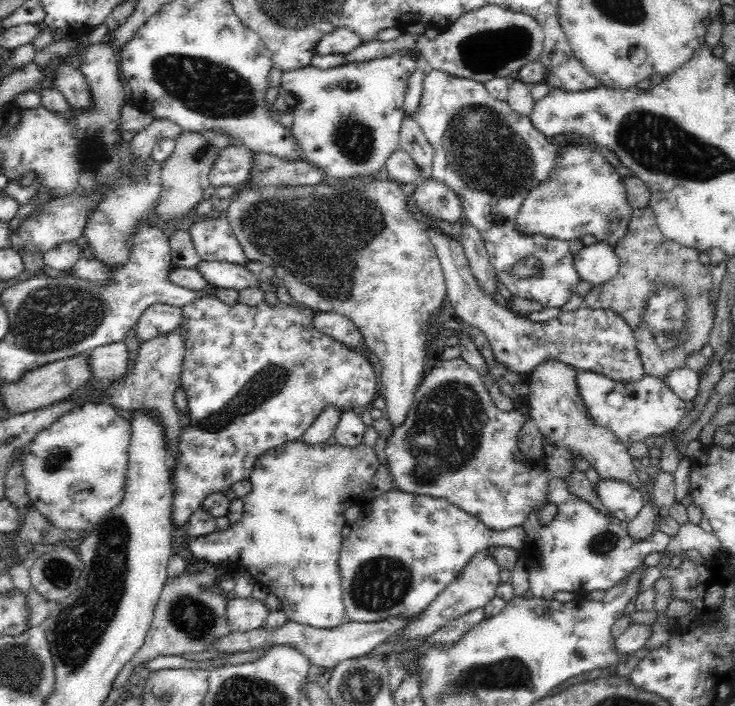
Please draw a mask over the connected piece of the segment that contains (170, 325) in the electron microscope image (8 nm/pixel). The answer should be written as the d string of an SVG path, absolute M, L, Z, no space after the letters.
M156 303L141 314L134 331L139 340L152 340L164 332L174 330L181 324L182 317L183 310L180 307Z

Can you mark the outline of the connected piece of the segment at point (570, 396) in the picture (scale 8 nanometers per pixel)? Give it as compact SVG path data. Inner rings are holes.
M546 360L536 364L530 374L529 418L536 424L546 445L562 445L574 455L592 464L600 479L614 478L628 482L635 489L643 487L632 464L628 450L612 431L592 423L583 399L576 387L576 369L560 360Z

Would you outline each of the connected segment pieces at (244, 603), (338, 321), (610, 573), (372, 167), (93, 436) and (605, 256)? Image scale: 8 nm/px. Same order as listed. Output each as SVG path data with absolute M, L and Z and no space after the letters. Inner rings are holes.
M235 596L227 600L225 609L226 620L232 626L230 630L238 632L259 629L269 614L266 604L253 597L243 599Z
M314 311L312 316L312 327L314 329L339 340L342 344L349 346L352 350L370 353L366 348L366 343L360 335L356 325L346 316L335 312Z
M549 475L546 501L556 504L556 519L548 526L539 526L539 518L534 513L523 526L527 536L524 555L528 556L528 562L538 562L526 565L529 589L536 599L552 600L556 592L576 593L582 589L605 592L643 564L650 552L664 552L671 539L662 531L655 530L646 540L634 542L626 526L610 522L589 502L572 494L566 481L552 475Z
M411 50L403 55L354 61L330 70L320 70L310 64L299 69L282 71L280 86L297 100L290 112L293 120L288 128L300 148L300 160L322 171L325 178L330 177L341 182L359 177L375 178L385 167L390 155L399 148L406 86L410 76L417 70L416 61L422 59L420 53L420 50Z
M98 399L60 416L22 451L30 506L57 529L94 529L124 498L131 431L116 410Z
M598 241L584 245L573 255L573 265L581 281L586 281L591 288L608 282L616 276L619 269L619 258L615 247Z

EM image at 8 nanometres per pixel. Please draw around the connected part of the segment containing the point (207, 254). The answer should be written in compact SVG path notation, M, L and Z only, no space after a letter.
M225 215L194 223L189 229L193 245L202 261L229 262L245 266L249 260L234 236Z

